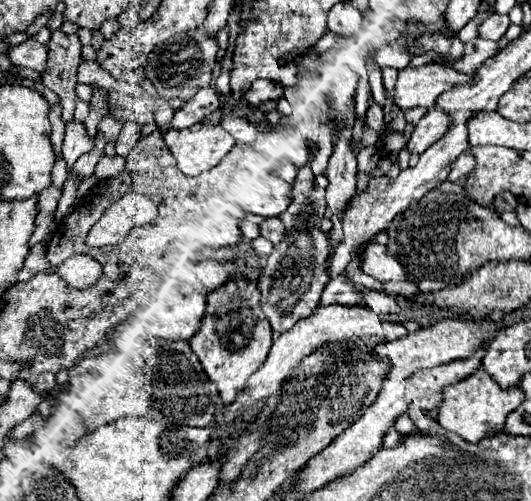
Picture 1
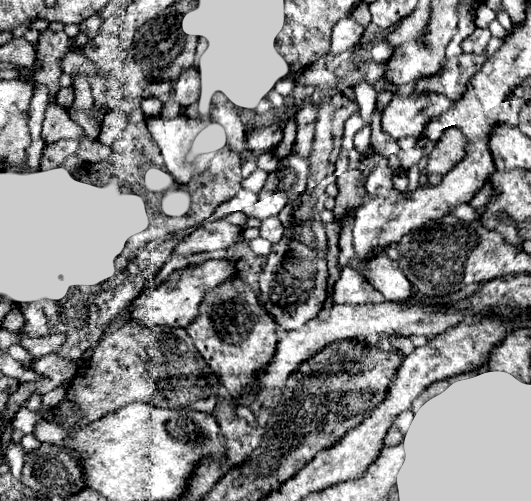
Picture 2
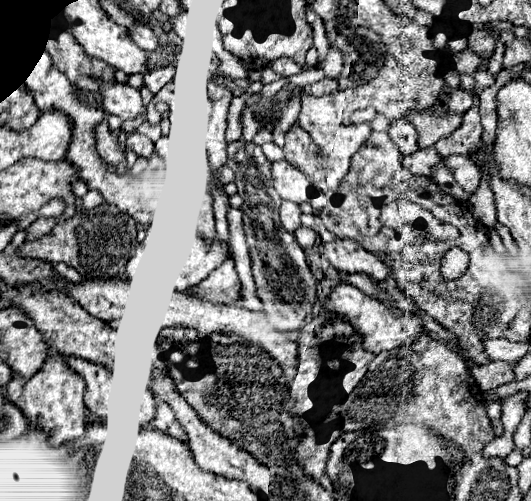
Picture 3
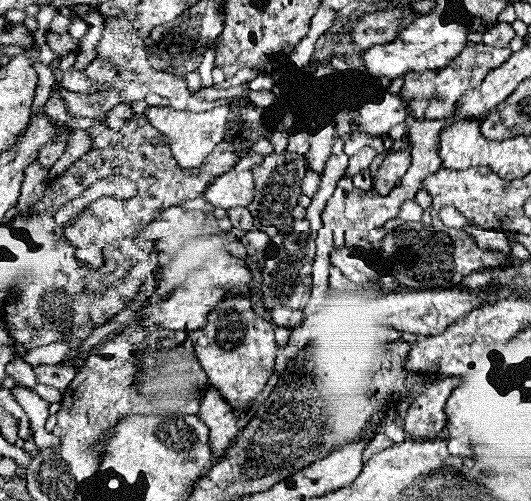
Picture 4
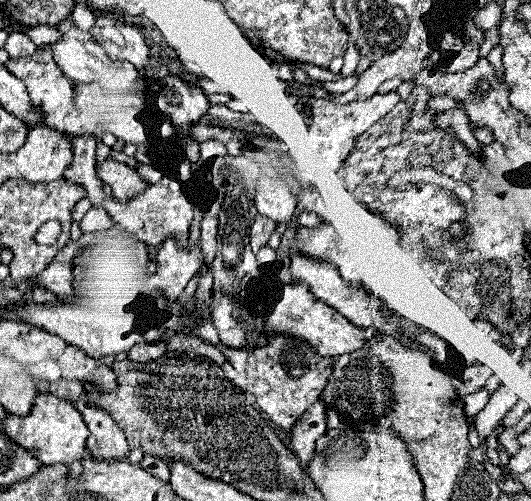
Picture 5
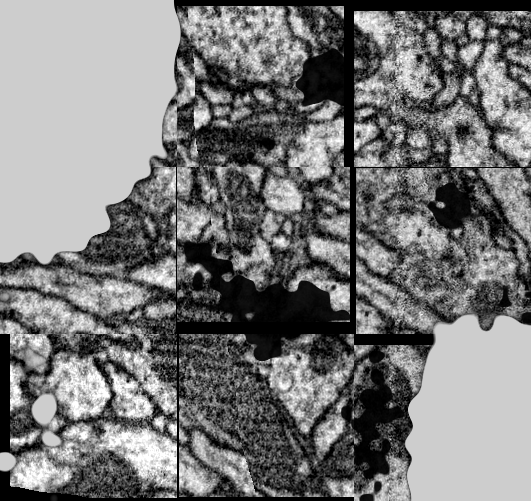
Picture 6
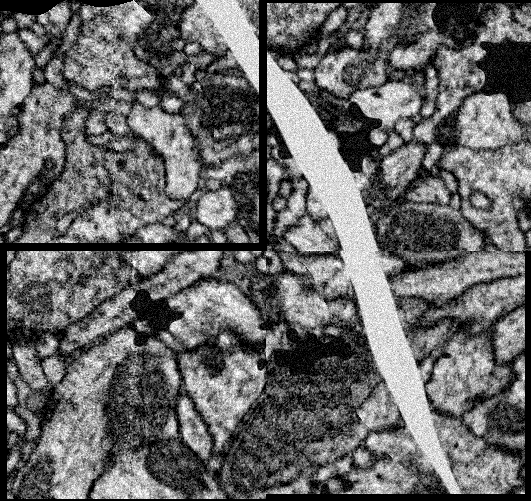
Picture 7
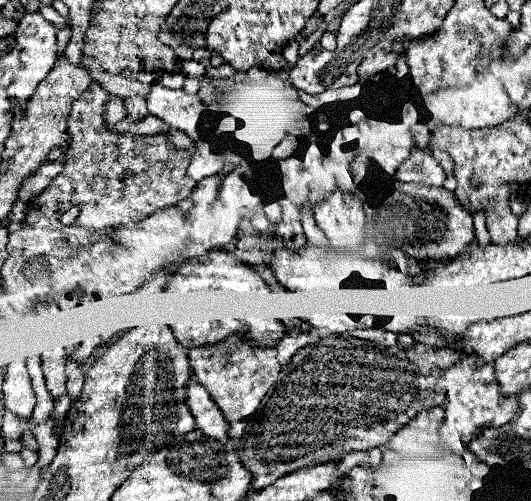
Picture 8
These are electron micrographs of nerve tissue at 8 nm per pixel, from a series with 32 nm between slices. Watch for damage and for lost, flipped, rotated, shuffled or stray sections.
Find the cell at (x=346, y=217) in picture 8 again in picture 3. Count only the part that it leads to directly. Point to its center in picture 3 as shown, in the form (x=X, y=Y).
(x=197, y=256)

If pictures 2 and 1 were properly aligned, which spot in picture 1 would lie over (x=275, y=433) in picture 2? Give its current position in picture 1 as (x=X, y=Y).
(x=268, y=440)

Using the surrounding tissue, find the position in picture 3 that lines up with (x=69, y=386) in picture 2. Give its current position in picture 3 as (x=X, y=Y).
(x=480, y=399)

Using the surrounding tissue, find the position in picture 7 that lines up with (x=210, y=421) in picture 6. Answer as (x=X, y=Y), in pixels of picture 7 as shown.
(x=297, y=457)

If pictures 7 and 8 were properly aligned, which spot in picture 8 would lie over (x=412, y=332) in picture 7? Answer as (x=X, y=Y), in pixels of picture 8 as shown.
(x=424, y=379)

